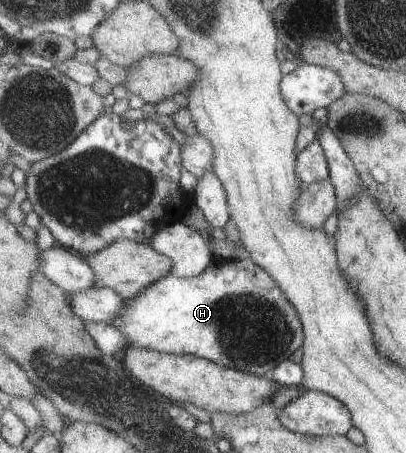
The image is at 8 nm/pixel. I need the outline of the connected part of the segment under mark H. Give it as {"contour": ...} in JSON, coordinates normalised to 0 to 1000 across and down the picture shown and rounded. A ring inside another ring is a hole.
{"contour":[[[527,565],[498,605],[436,611],[419,603],[350,638],[340,658],[310,667],[303,698],[291,695],[271,715],[315,748],[310,775],[369,770],[421,784],[478,784],[564,815],[650,832],[665,830],[692,799],[714,792],[751,753],[751,722],[729,678],[663,598],[621,570]]]}

